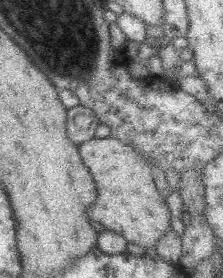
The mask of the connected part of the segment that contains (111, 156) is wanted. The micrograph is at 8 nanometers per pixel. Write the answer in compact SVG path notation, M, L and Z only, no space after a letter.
M107 137L86 140L77 146L83 164L89 168L97 188L97 200L87 208L93 222L103 224L107 230L121 234L127 242L143 249L154 247L170 226L168 206L155 190L151 168L140 152L120 140Z

